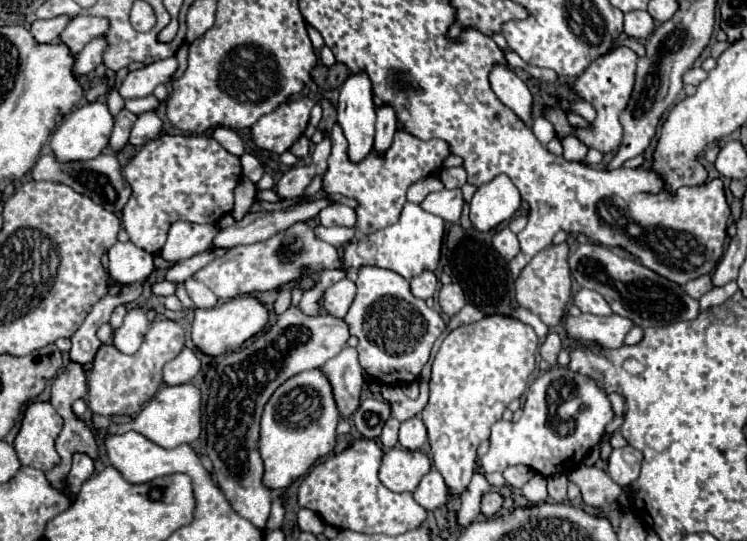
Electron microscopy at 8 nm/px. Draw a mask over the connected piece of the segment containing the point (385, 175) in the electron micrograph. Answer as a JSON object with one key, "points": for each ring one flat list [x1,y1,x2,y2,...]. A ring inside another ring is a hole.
{"points":[[338,124,332,128,332,154,328,158,328,170,322,176,322,190,326,194,344,194,348,198,358,200,356,208,356,228,362,234,372,234,380,228,386,228,398,222,398,216,406,202,406,190,410,184,438,172,442,168,444,158,450,154,448,144,444,140,418,140,404,130,396,130,394,142,386,152,386,158,378,158,376,152,370,152,368,158,360,164,352,164,346,156,346,138]]}

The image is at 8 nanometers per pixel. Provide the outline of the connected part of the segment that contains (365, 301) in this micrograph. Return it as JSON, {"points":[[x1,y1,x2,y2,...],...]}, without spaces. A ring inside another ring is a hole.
{"points":[[362,266,356,280,356,298,346,314,346,324,350,324,350,334,358,338,360,366,364,372,390,386,402,386,416,382,424,364,430,358,434,340,446,328,444,320,434,308,428,308,424,300,418,300,410,292,410,282,392,270,378,266]]}

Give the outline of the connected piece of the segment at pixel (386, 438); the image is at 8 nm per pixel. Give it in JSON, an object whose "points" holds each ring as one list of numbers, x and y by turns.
{"points":[[390,418,380,434,380,440,382,440,382,446,388,450,388,448,394,448,398,444,398,428,400,428,400,422,396,418]]}

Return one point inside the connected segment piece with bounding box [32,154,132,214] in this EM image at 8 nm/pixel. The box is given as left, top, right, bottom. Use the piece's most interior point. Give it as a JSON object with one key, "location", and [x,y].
{"location":[102,179]}

